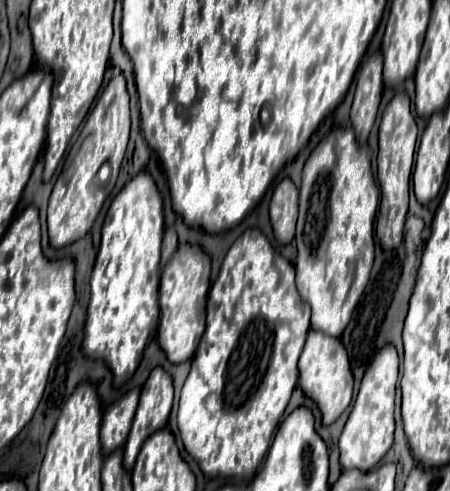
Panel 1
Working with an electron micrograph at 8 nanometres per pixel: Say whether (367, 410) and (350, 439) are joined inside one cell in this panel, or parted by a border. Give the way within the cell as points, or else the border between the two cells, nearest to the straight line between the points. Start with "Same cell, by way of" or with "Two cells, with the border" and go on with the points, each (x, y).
Same cell, by way of (356, 425)

